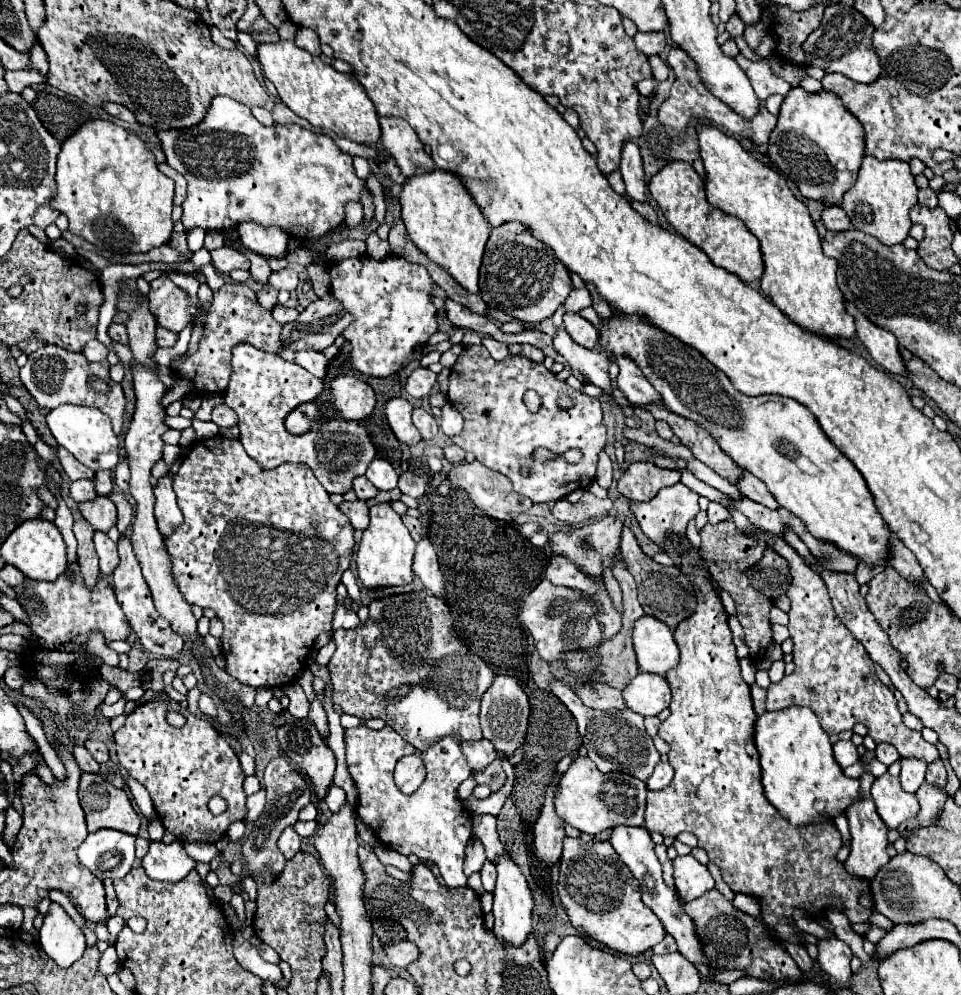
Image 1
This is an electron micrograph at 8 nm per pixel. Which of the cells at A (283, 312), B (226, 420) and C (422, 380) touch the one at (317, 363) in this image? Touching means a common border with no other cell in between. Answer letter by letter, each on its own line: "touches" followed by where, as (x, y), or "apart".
A: apart
B: apart
C: apart

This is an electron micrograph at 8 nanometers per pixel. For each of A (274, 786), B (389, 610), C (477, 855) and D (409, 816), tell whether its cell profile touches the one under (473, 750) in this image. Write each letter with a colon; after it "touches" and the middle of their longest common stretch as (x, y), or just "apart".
A: apart
B: touches (472, 740)
C: apart
D: touches (465, 756)

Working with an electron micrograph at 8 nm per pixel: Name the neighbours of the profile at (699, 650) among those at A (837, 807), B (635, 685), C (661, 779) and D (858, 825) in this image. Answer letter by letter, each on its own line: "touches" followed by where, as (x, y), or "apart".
A: touches (764, 792)
B: touches (669, 690)
C: touches (670, 780)
D: touches (853, 875)

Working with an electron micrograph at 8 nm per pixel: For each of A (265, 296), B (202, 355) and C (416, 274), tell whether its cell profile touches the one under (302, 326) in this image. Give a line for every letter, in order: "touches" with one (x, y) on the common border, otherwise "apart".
A: apart
B: touches (281, 335)
C: touches (344, 309)

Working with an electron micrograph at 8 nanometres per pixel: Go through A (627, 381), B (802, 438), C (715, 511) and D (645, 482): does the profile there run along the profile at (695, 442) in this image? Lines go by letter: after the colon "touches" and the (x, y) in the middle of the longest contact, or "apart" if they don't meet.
A: touches (657, 404)
B: touches (709, 434)
C: apart
D: apart

